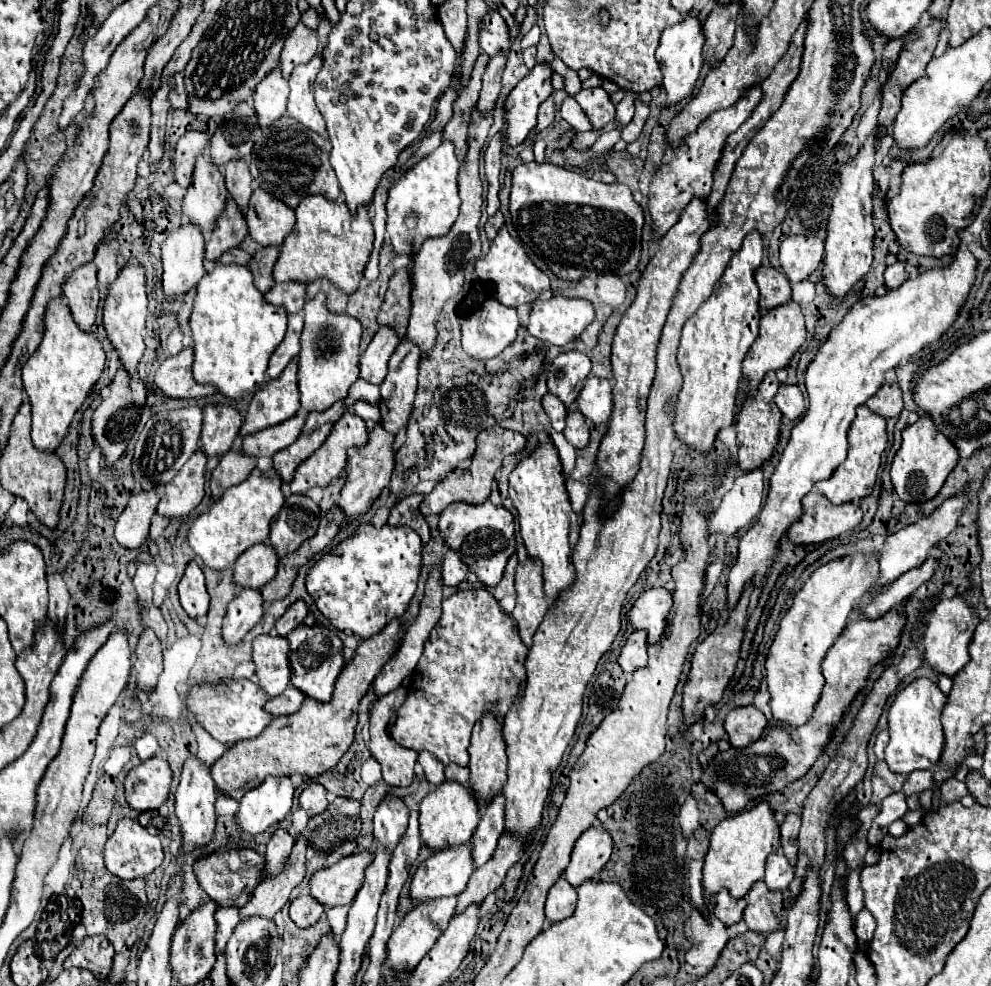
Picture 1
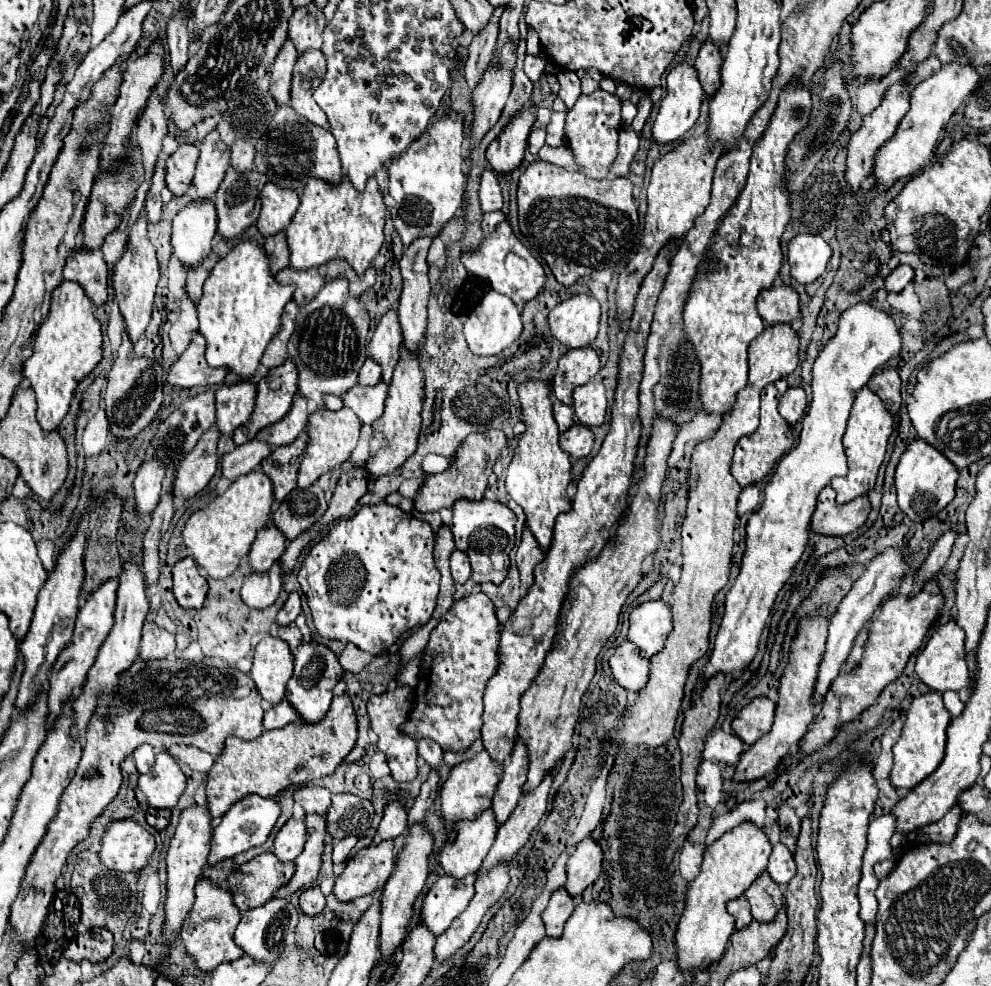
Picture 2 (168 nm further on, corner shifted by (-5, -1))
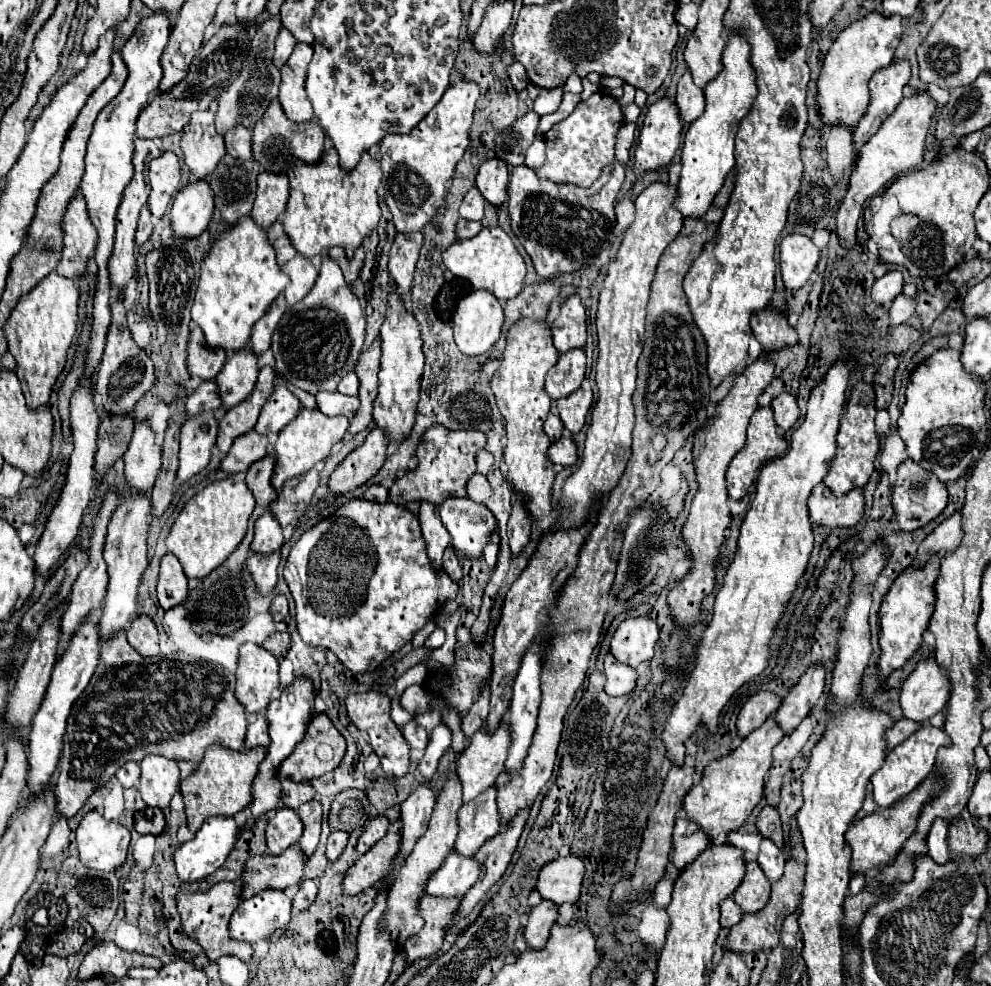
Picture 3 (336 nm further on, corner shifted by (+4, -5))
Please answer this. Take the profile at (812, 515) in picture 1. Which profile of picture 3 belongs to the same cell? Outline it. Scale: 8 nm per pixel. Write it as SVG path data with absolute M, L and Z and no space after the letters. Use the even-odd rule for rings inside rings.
M818 484L808 500L810 520L828 528L852 528L864 516L862 490L850 490L850 494L836 498L824 484Z

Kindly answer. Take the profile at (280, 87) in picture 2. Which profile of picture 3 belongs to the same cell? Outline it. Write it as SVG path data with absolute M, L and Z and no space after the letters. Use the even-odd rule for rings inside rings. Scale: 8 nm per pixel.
M282 28L280 34L278 34L278 38L276 38L276 50L274 50L272 62L274 62L278 68L282 68L282 64L288 62L288 58L290 58L290 54L292 54L294 46L296 46L294 36L292 36L286 28Z

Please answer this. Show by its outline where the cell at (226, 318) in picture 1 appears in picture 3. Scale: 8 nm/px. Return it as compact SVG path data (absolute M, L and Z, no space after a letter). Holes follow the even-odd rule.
M250 216L228 228L202 262L202 274L192 304L192 320L202 328L206 346L226 352L246 348L254 324L270 310L272 302L288 284L290 278L278 268L266 230L256 226Z

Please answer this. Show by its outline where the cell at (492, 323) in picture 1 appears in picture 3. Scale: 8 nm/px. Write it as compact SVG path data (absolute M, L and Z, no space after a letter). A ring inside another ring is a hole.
M486 290L472 292L458 302L452 328L462 354L478 356L488 352L500 338L504 310L498 298Z

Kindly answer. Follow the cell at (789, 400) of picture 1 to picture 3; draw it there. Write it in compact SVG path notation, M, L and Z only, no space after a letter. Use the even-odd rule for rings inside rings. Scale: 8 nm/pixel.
M782 392L780 396L776 396L772 400L772 410L774 410L774 420L778 424L778 428L782 428L784 432L788 428L792 428L800 416L800 410L798 410L798 404L796 404L796 398L788 392Z

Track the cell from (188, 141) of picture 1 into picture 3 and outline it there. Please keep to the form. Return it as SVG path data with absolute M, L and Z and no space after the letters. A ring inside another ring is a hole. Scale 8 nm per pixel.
M164 152L160 158L150 162L150 212L160 218L166 212L166 206L180 190L180 162L174 152Z

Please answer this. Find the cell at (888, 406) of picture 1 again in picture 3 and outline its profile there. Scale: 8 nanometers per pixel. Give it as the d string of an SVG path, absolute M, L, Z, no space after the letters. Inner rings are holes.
M894 354L886 356L886 362L880 366L880 370L874 374L874 394L876 394L876 408L886 410L892 402L892 390L894 390L894 372L898 368L898 360Z

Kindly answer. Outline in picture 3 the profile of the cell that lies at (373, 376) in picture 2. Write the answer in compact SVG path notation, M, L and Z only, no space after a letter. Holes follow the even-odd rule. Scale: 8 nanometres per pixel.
M350 370L342 382L338 384L338 392L348 394L348 396L358 396L358 376L354 374L354 370Z

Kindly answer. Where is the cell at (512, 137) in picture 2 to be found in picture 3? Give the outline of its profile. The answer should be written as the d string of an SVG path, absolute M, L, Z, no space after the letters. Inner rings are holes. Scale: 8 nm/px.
M500 158L486 160L476 176L476 186L482 192L482 196L492 202L494 206L500 206L506 200L506 188L508 188L508 164Z

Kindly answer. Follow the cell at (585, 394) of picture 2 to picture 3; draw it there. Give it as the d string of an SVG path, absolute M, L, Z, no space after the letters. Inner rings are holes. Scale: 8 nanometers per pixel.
M580 388L578 392L572 392L570 396L556 402L558 416L562 418L564 426L572 434L578 434L584 428L586 416L592 408L592 402L594 400L592 400L592 390L590 388Z

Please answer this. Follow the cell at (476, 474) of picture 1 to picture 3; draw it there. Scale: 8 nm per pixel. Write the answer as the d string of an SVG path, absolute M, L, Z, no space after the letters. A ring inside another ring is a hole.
M442 426L430 428L418 450L416 456L420 464L416 470L406 472L406 476L398 478L390 488L390 502L394 504L408 504L408 502L430 502L440 506L446 498L452 496L466 496L466 484L476 474L476 452L486 446L486 434L478 430L446 430Z

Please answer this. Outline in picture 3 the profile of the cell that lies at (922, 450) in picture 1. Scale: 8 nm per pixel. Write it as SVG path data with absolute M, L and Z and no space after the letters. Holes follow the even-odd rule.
M910 458L898 466L896 482L892 484L892 508L894 508L900 530L912 532L912 530L922 528L924 524L934 520L944 510L946 502L948 502L946 484L938 482L938 478L934 478L934 474L926 474L926 470L922 470L922 466L918 466Z

